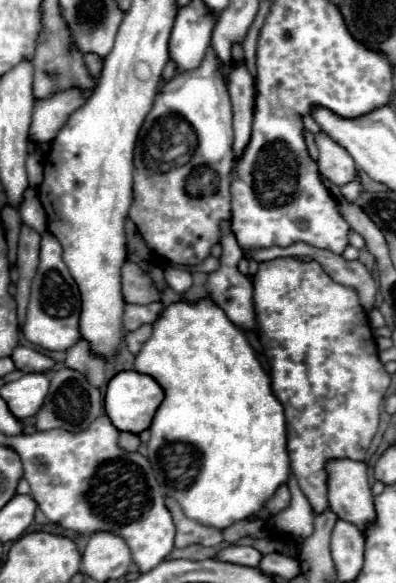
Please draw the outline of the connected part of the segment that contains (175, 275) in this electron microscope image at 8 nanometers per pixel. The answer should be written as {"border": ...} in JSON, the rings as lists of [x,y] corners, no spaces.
{"border":[[[165,269],[165,279],[167,279],[167,285],[175,293],[185,293],[193,283],[191,273],[183,271],[183,269]]]}

